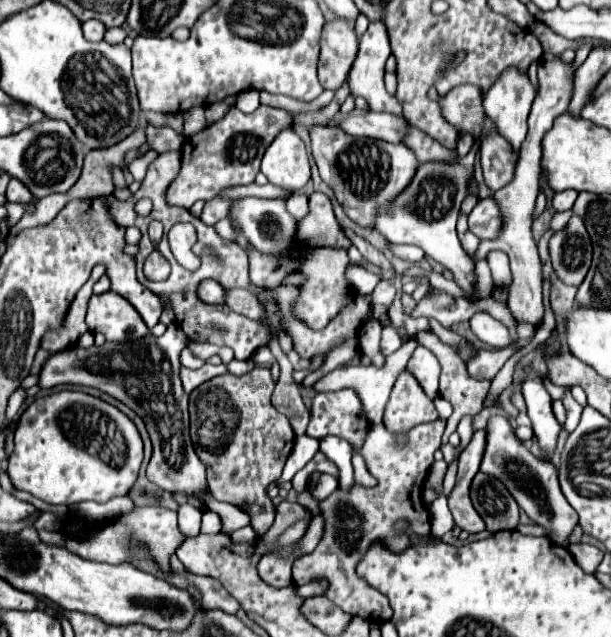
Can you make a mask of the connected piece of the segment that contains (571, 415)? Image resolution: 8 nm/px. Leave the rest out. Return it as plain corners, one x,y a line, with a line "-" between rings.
566,388
566,398
564,398
564,406
566,406
566,422
564,428
568,430
568,434
578,426
580,422
580,414
582,414
582,406
572,398
570,390

